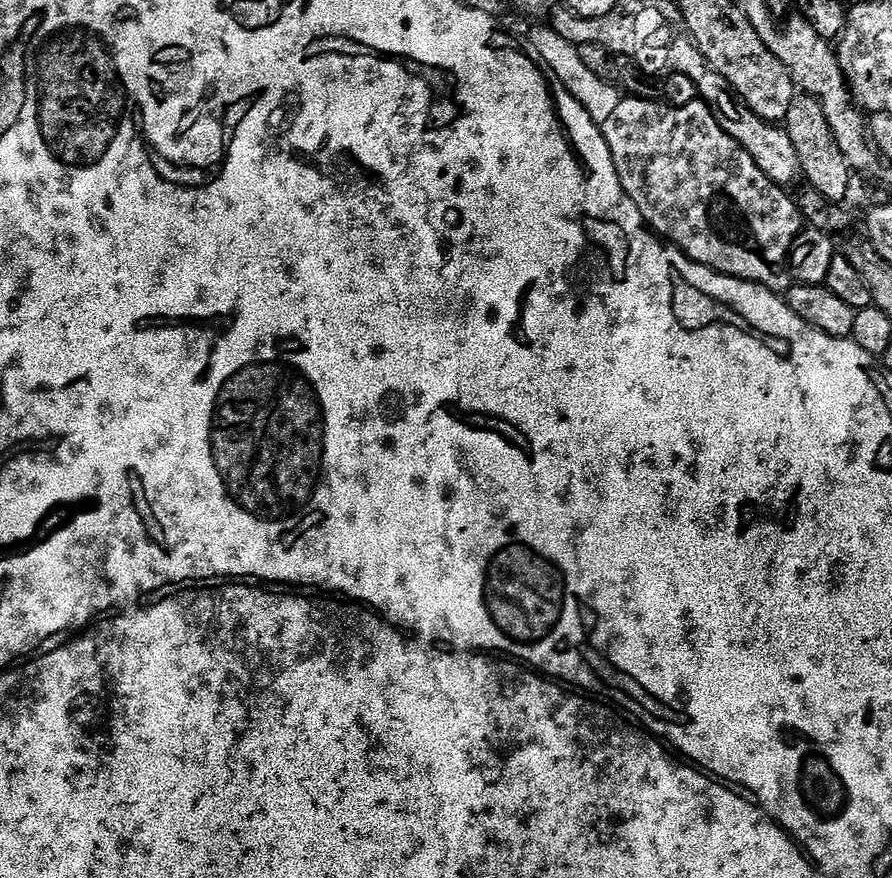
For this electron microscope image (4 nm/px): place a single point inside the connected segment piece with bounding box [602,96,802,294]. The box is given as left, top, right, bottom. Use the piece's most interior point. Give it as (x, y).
(695, 186)

